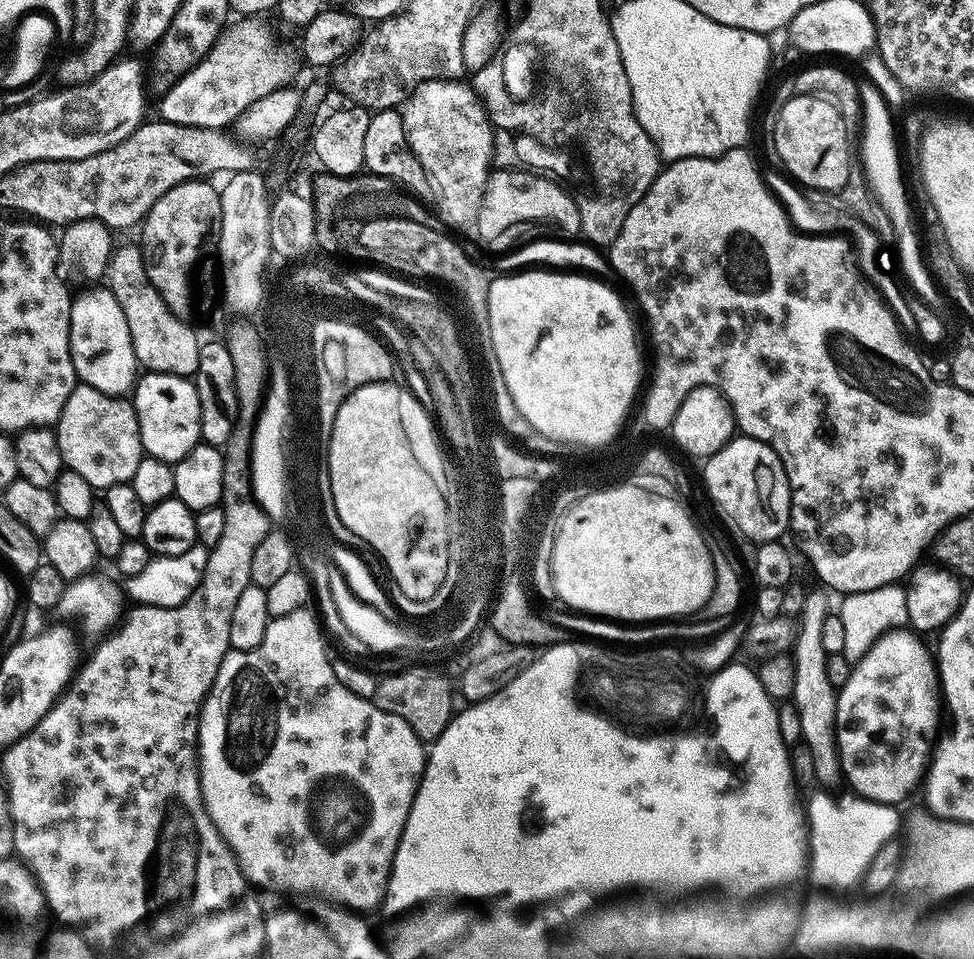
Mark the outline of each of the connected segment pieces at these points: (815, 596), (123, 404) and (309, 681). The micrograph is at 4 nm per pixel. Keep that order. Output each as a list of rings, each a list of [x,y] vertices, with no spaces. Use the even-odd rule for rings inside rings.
[[[809,591],[804,597],[804,605],[798,617],[796,643],[794,645],[794,694],[791,703],[796,705],[798,718],[802,721],[803,743],[810,748],[814,758],[814,774],[824,786],[832,786],[841,779],[840,751],[836,749],[836,698],[838,689],[830,684],[826,674],[828,651],[822,646],[822,622],[830,614],[829,593]]]
[[[77,383],[70,398],[66,398],[66,406],[62,406],[62,414],[56,420],[54,431],[58,450],[64,459],[64,468],[74,474],[82,474],[93,490],[129,483],[134,470],[138,470],[138,462],[146,455],[138,430],[135,403],[128,398],[102,394],[102,390],[94,390],[94,386],[89,384]]]
[[[302,607],[290,614],[271,617],[262,642],[254,646],[254,650],[229,650],[222,658],[222,666],[218,666],[218,674],[200,710],[198,759],[204,805],[224,840],[235,853],[249,885],[274,884],[279,881],[292,886],[326,890],[336,895],[340,899],[337,901],[352,910],[379,909],[384,891],[388,889],[392,859],[406,826],[406,818],[416,797],[420,778],[424,774],[426,744],[418,738],[418,734],[414,734],[414,730],[410,730],[406,722],[402,722],[402,718],[398,718],[398,714],[386,714],[386,710],[382,710],[371,699],[359,697],[338,682],[332,665],[333,657],[328,656],[328,648],[324,645],[326,636],[322,631],[321,621],[315,611],[308,611],[307,607]]]

